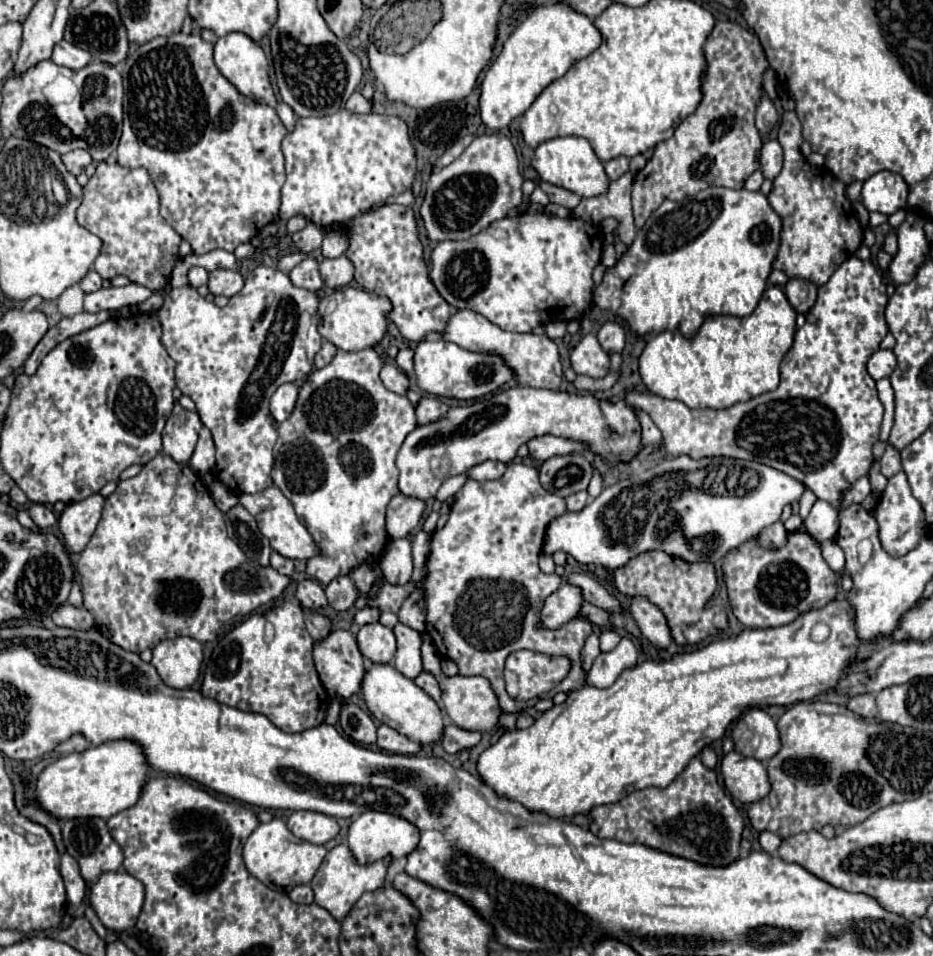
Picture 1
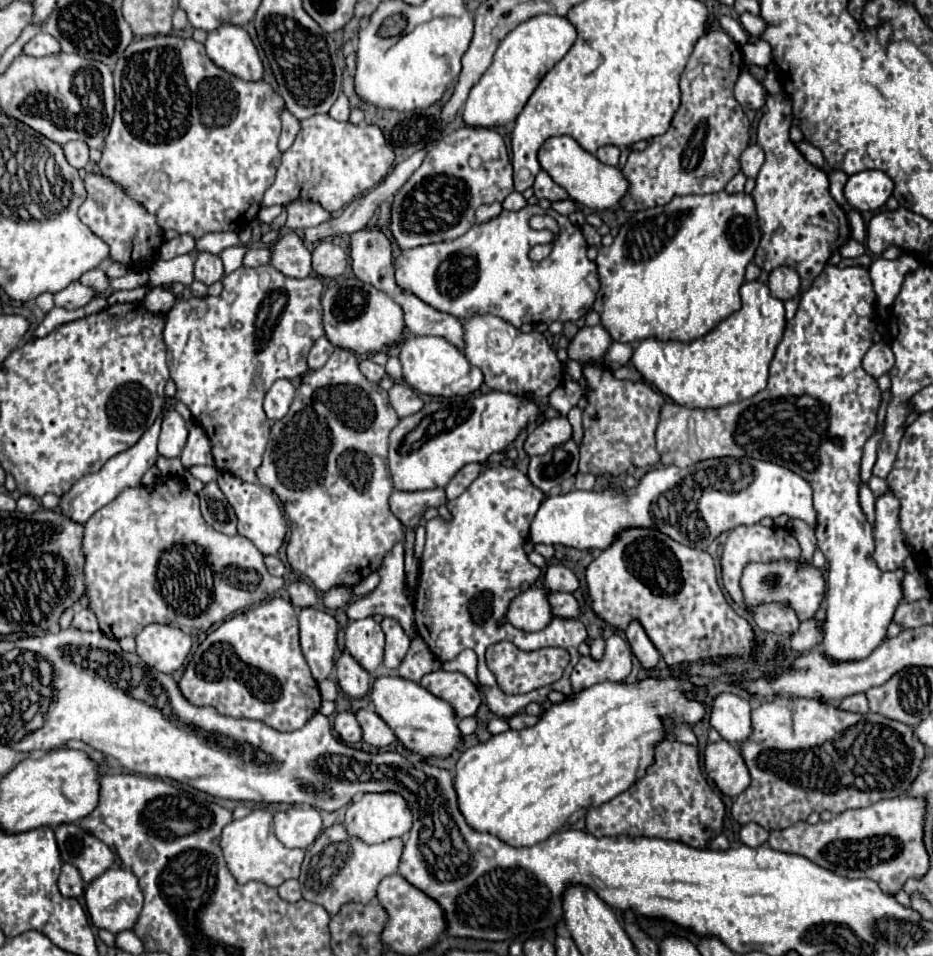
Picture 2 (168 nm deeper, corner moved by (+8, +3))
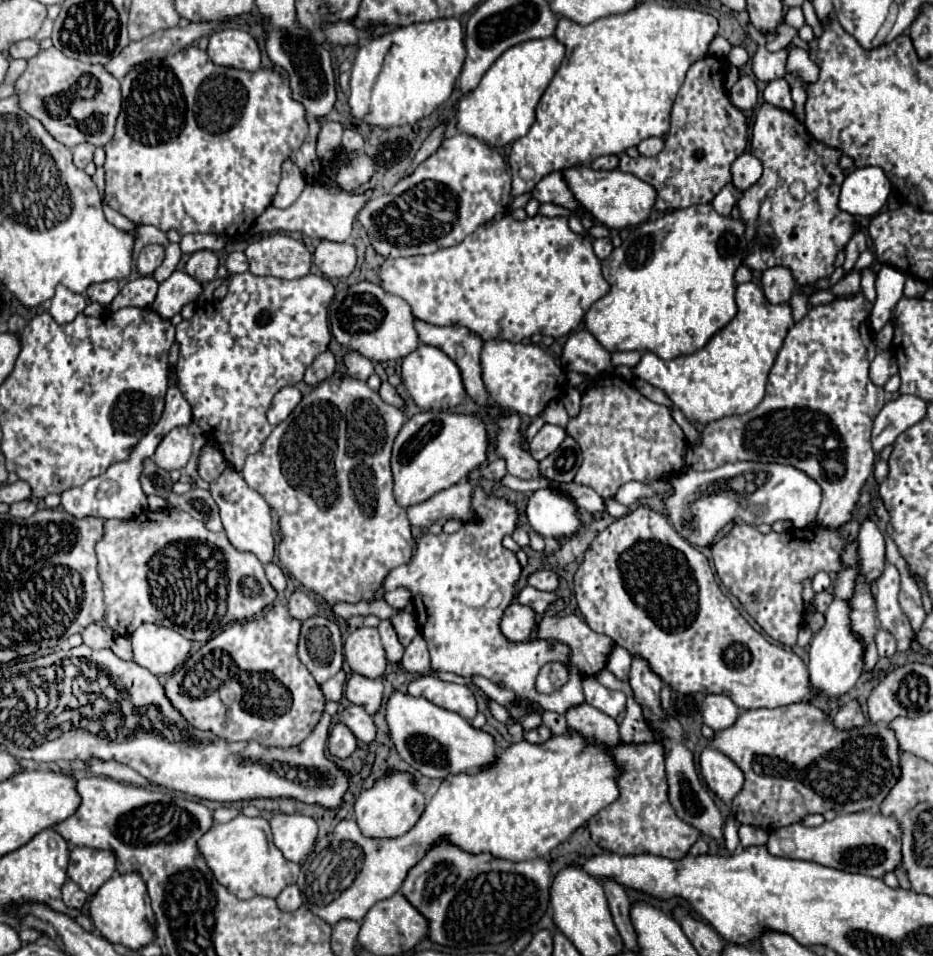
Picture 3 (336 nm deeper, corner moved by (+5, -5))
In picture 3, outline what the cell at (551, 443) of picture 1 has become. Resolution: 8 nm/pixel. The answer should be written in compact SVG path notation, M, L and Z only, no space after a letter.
M545 423L545 425L539 429L539 433L529 441L529 451L531 451L531 455L533 455L537 461L541 461L541 459L545 459L549 453L553 453L553 451L561 445L563 439L565 439L565 429L563 429L563 427Z

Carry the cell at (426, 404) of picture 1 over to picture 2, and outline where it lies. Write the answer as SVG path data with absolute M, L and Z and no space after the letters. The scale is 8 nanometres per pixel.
M394 385L390 391L390 405L394 407L394 411L398 413L398 417L408 417L418 413L424 407L422 397L408 385Z

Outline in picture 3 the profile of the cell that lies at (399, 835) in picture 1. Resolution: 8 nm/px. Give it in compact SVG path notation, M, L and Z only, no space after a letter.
M395 769L385 771L385 775L379 777L371 789L365 789L355 801L355 821L361 827L365 837L391 839L391 837L403 835L417 823L423 811L425 811L425 797L415 787L413 775L407 771L395 771Z

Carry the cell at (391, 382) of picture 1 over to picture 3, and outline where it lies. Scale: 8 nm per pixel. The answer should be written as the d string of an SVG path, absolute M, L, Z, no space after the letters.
M349 351L343 355L343 363L347 367L347 375L349 377L355 377L355 379L361 379L361 381L367 381L369 375L373 375L373 363L363 357L361 353L357 351Z

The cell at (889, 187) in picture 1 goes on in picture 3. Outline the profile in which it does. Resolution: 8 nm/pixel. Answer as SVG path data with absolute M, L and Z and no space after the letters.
M879 167L853 169L841 185L839 209L861 217L877 215L885 205L889 191L891 183Z

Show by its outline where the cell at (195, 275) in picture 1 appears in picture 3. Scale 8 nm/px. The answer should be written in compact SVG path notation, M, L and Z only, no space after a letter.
M137 277L137 279L131 279L127 281L117 297L111 301L109 309L111 311L117 311L117 309L123 309L123 307L151 307L155 299L155 279L153 277Z

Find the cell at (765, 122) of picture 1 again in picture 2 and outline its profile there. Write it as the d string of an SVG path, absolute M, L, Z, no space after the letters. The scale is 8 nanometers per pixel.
M744 71L734 87L734 95L738 99L738 103L744 109L752 109L758 111L764 103L766 103L766 89L750 75L750 71Z

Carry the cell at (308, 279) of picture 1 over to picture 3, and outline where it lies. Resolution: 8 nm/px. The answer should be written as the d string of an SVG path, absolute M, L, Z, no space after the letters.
M281 233L253 241L245 249L245 255L249 261L249 273L253 275L299 279L311 269L311 253L305 243Z

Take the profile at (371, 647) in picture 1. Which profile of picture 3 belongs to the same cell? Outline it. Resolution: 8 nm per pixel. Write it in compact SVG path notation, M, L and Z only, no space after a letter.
M359 627L355 629L343 647L345 661L353 673L359 673L369 679L377 679L383 675L387 667L385 649L377 635L375 627Z

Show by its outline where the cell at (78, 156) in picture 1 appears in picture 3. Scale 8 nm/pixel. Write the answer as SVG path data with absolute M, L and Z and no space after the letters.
M81 143L81 145L77 145L77 147L73 149L73 161L75 161L75 165L77 165L79 169L85 169L85 165L93 161L93 151L95 151L95 147L93 147L91 143Z

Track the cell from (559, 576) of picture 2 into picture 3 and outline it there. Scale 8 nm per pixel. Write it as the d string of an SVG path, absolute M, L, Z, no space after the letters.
M539 569L535 573L531 573L527 577L527 583L539 591L555 591L559 581L557 581L557 573L549 571L549 569Z

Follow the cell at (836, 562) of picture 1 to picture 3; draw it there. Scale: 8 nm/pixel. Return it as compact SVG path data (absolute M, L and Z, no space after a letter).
M819 571L815 577L813 577L813 591L815 593L821 593L821 591L827 591L831 587L831 579L825 571Z

